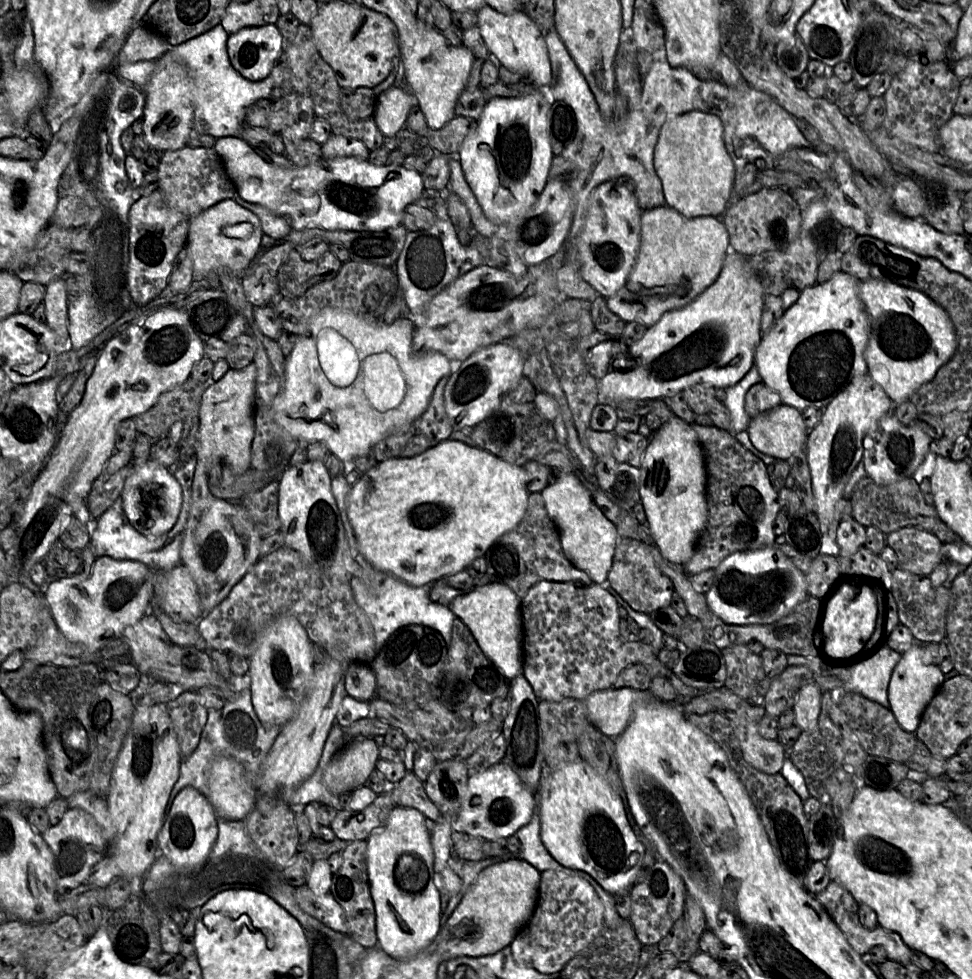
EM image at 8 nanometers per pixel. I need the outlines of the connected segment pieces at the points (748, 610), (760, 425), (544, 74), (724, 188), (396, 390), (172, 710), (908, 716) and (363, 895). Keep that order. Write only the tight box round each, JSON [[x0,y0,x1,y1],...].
[[705,545,809,624],[748,404,808,460],[477,6,552,86],[653,111,735,218],[273,308,451,477],[167,691,208,760],[888,642,945,734],[329,840,377,949]]

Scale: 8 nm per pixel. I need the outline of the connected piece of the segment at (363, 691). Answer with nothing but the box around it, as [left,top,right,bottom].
[345,661,377,702]

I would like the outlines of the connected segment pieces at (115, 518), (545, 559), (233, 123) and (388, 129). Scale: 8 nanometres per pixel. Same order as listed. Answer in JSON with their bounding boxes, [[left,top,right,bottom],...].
[[91,458,196,573],[483,492,593,600],[171,23,274,140],[374,86,416,136]]

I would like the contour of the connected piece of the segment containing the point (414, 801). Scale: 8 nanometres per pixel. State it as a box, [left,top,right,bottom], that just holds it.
[390,771,443,822]

